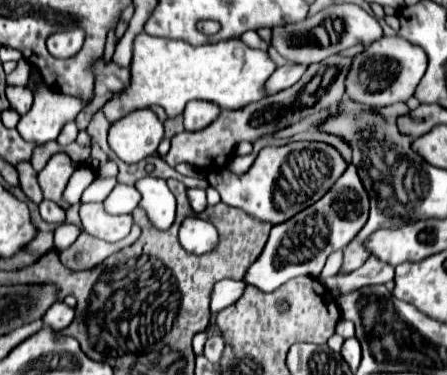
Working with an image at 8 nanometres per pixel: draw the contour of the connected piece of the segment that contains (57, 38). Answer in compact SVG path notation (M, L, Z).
M73 28L73 30L51 34L47 40L47 48L57 58L69 58L79 52L83 40L85 40L85 32L81 28Z

